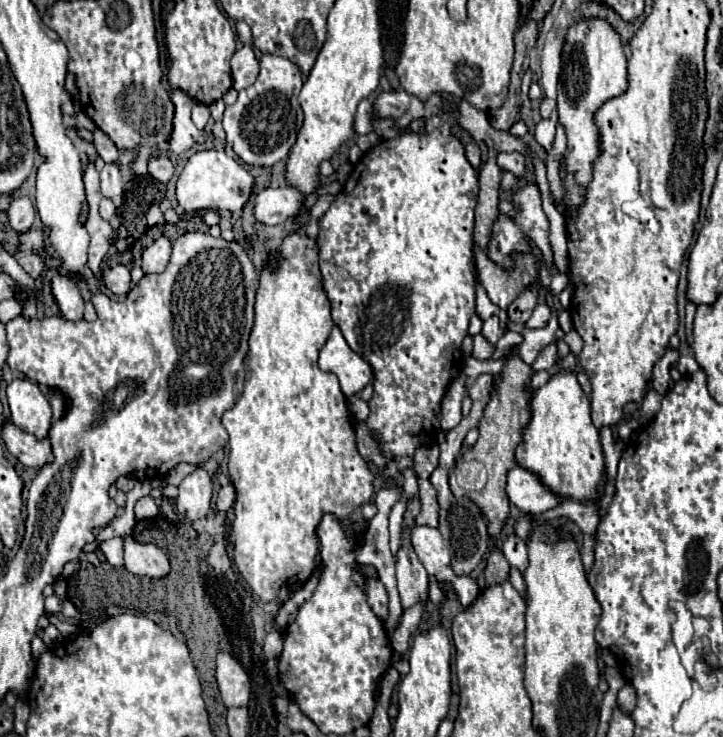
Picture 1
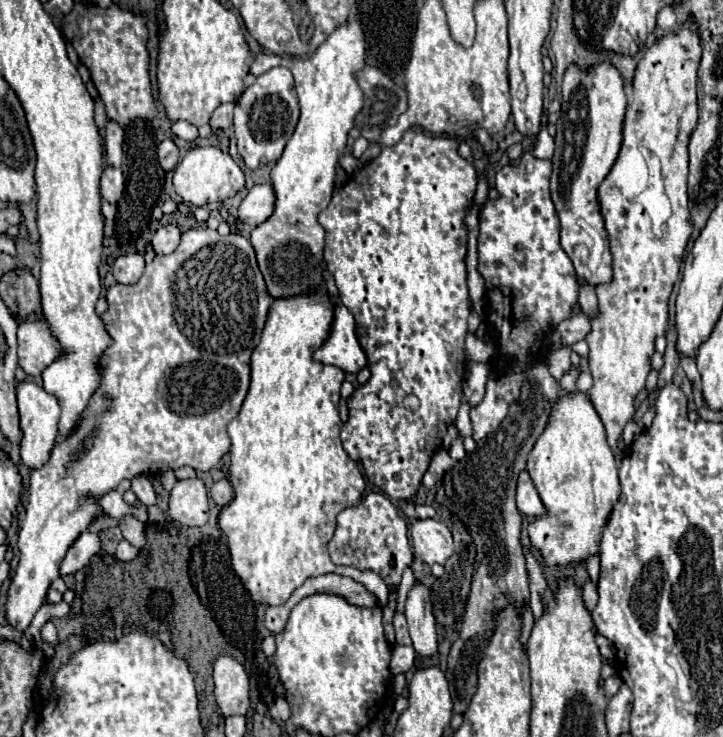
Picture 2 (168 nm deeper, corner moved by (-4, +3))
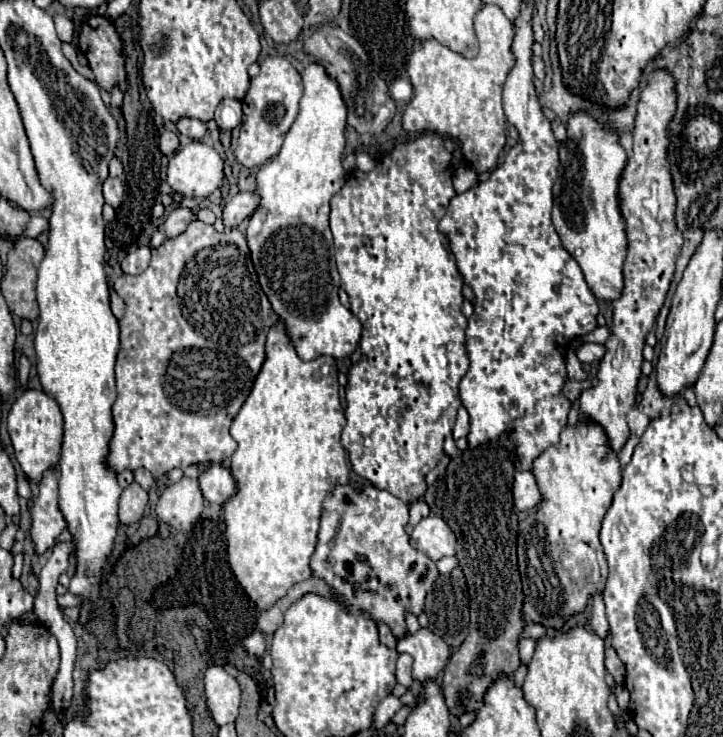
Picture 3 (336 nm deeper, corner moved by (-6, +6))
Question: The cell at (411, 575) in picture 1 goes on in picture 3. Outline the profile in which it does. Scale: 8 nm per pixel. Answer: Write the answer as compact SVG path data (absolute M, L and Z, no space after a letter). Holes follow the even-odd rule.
M420 629L416 635L404 637L398 641L396 651L414 657L412 677L420 683L436 679L450 659L450 647L430 629Z

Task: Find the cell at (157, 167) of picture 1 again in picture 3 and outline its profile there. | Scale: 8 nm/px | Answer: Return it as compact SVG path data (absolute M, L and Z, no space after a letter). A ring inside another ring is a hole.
M164 131L162 135L160 135L160 151L164 153L164 155L172 155L176 149L178 149L178 135L176 133L172 133L172 131Z

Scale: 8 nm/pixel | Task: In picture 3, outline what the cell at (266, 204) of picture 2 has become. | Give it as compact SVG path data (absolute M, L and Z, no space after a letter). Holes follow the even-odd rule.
M238 193L224 205L222 221L228 229L238 227L250 213L254 213L254 209L258 209L258 193Z

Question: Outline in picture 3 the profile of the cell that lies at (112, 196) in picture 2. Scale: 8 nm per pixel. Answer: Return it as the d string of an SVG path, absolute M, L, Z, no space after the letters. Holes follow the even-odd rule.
M108 177L104 181L104 199L108 205L112 205L114 209L118 209L118 205L122 203L124 197L124 185L118 177Z

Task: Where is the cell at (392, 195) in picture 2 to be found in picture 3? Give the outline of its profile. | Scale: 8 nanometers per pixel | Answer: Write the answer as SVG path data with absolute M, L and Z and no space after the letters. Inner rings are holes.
M424 135L418 137L416 141L408 141L402 145L396 145L370 173L354 171L346 185L332 197L332 211L330 211L330 229L334 233L334 247L336 247L336 263L338 263L338 273L342 279L342 289L350 297L350 309L362 323L362 339L360 339L360 349L362 357L358 363L352 365L350 375L348 375L348 385L346 385L346 425L342 431L342 447L348 453L352 471L360 475L362 479L370 481L376 489L386 489L404 503L414 503L422 499L426 493L426 473L438 465L444 445L444 433L450 433L456 421L456 411L460 407L460 397L458 397L458 381L462 379L462 373L466 373L468 357L466 357L466 317L462 315L462 275L458 273L454 265L454 257L450 257L450 251L446 249L446 237L438 233L438 221L442 219L442 213L446 213L446 205L450 203L450 197L454 197L454 187L452 187L452 173L450 173L450 153L444 149L442 139L438 135Z

